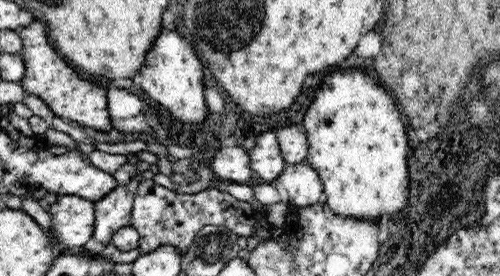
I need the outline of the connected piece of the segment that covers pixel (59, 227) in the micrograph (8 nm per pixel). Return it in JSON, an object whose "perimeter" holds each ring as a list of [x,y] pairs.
{"perimeter":[[[60,195],[56,203],[47,206],[50,216],[52,216],[52,226],[58,233],[59,242],[68,249],[78,249],[92,238],[95,226],[95,207],[94,203],[76,195]]]}

